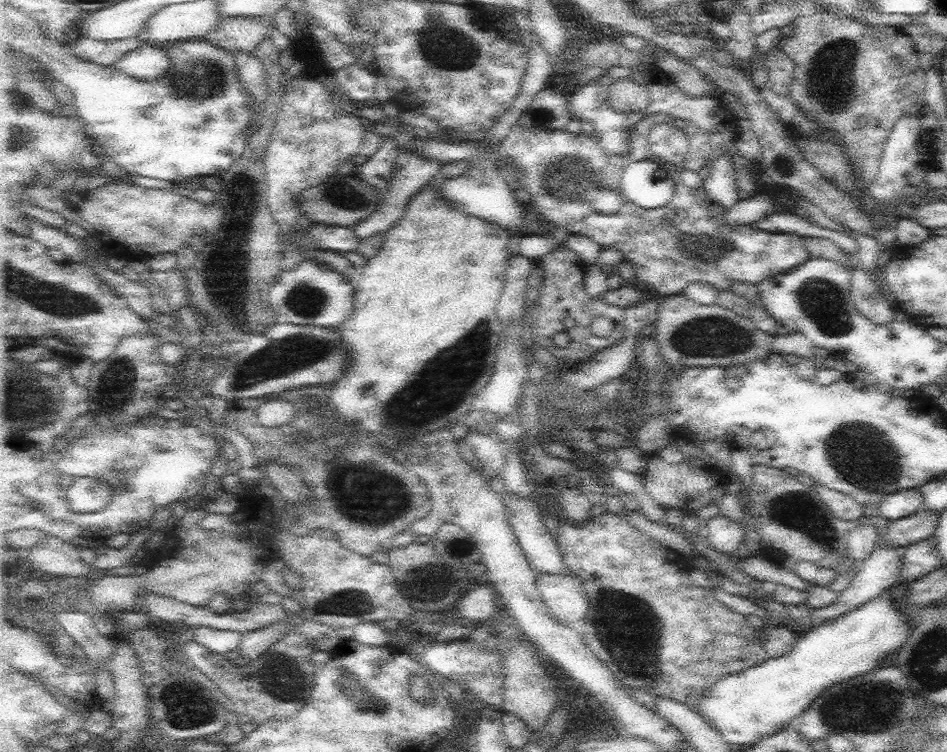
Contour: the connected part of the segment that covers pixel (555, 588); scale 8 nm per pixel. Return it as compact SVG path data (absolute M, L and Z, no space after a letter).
M537 574L537 588L549 612L568 627L579 627L590 611L582 580L573 574Z

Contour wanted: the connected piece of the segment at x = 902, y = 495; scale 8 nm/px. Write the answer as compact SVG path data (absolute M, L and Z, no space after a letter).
M919 487L904 489L882 499L878 508L882 517L891 521L914 514L923 505L923 494Z

